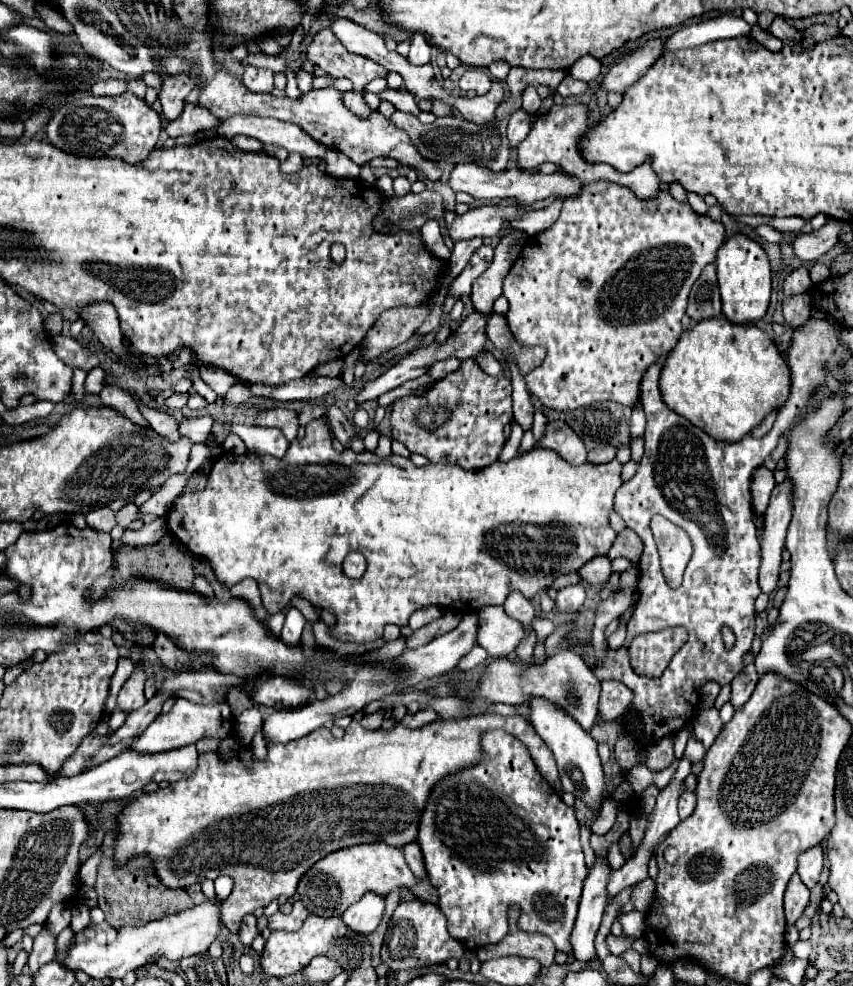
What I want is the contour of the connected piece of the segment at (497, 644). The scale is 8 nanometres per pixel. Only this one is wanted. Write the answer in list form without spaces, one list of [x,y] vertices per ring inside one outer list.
[[[482,607],[476,615],[480,617],[478,645],[482,645],[492,657],[508,657],[526,637],[522,625],[508,617],[502,607]]]

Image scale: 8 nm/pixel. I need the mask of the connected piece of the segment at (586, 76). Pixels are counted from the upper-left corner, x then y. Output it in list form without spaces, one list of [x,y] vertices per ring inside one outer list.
[[[584,55],[584,59],[578,59],[570,69],[568,73],[574,77],[574,79],[580,79],[580,81],[594,81],[598,75],[600,75],[600,61],[590,57],[590,55]]]

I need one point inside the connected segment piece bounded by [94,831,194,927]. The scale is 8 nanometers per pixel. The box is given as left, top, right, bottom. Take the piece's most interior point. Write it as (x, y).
(131, 895)

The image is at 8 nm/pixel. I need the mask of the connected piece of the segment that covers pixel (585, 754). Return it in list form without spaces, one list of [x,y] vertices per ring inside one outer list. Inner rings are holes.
[[[532,699],[530,701],[530,719],[534,729],[540,737],[548,743],[548,747],[554,753],[554,759],[558,763],[558,773],[562,779],[564,791],[574,793],[578,799],[582,799],[586,805],[598,805],[604,801],[606,795],[606,775],[602,771],[602,763],[596,751],[596,741],[562,709],[554,707],[546,699]]]

